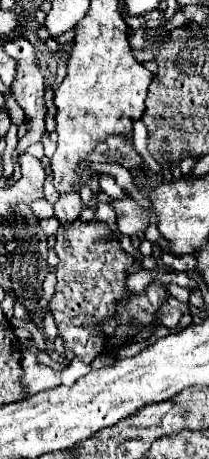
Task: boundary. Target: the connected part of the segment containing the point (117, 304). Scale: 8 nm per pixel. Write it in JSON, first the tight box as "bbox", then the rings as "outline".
{"bbox":[22,220,170,394],"outline":[[[78,220],[74,226],[60,228],[56,234],[56,254],[60,264],[56,268],[58,284],[56,294],[50,300],[50,310],[64,338],[66,350],[72,350],[76,356],[66,370],[54,370],[36,360],[32,352],[26,352],[22,358],[22,384],[28,388],[28,394],[36,394],[59,385],[72,386],[82,374],[88,374],[90,362],[128,340],[134,340],[140,328],[154,326],[154,312],[170,296],[160,282],[152,282],[140,296],[130,296],[124,288],[126,268],[134,264],[134,256],[120,248],[120,242],[112,236],[108,224],[100,220]]]}

